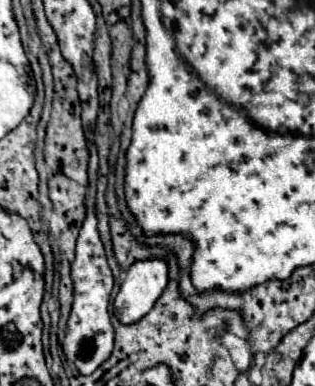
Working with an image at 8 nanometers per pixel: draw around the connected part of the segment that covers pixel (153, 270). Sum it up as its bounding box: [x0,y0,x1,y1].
[114,258,168,324]

